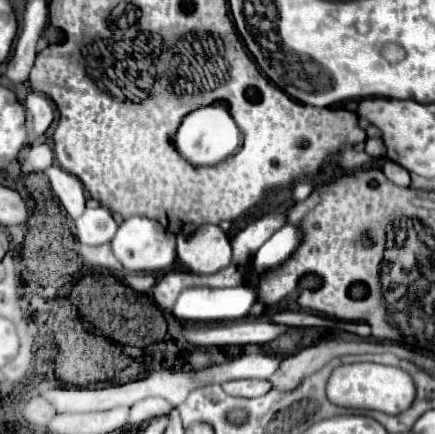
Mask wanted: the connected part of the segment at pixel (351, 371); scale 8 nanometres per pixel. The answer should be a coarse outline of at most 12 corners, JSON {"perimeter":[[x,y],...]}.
{"perimeter":[[338,366],[328,400],[402,414],[414,380],[394,366]]}

